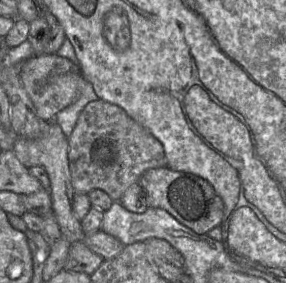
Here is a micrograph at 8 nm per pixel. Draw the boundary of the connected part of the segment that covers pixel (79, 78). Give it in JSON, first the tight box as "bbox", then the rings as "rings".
{"bbox":[19,54,84,122],"rings":[[[56,54],[33,55],[21,64],[19,77],[37,116],[48,122],[79,98],[84,79],[77,63]]]}

